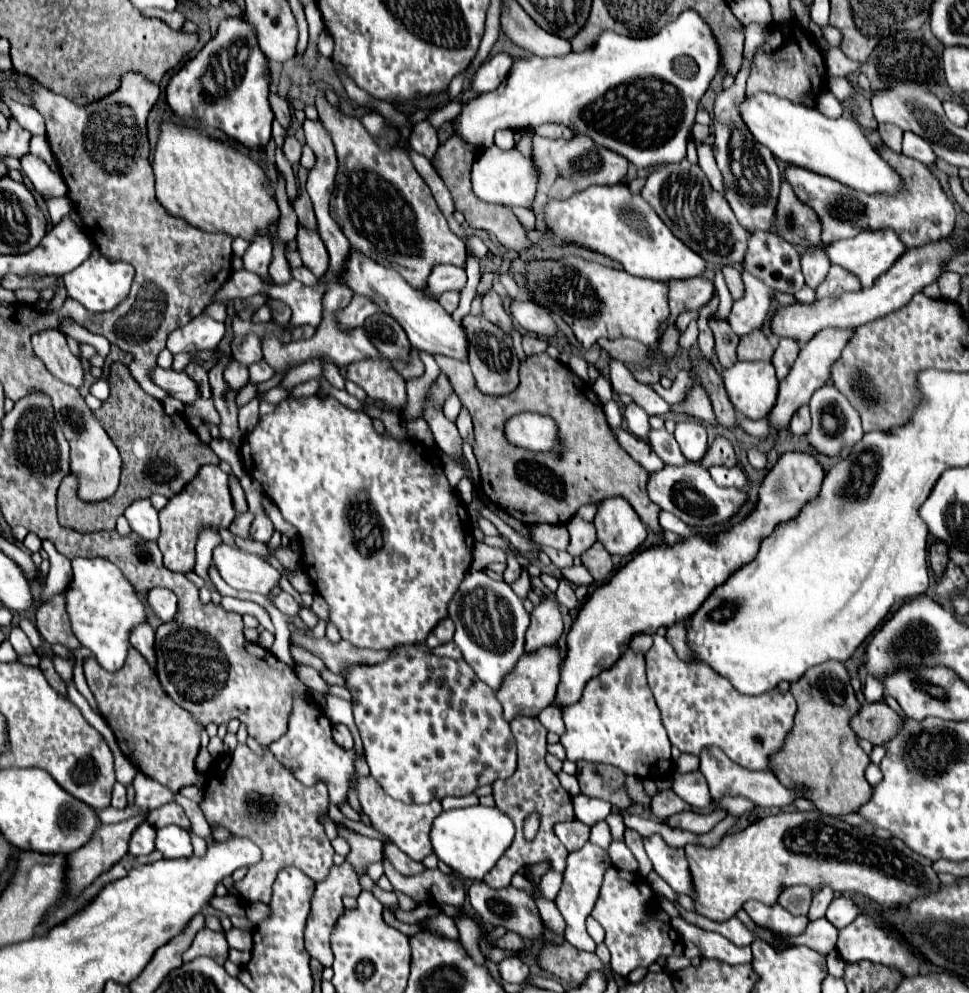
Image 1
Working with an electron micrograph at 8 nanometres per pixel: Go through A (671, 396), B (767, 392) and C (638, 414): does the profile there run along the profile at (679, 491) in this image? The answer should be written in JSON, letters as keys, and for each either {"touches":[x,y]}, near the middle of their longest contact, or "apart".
{"A":"apart","B":"apart","C":"apart"}

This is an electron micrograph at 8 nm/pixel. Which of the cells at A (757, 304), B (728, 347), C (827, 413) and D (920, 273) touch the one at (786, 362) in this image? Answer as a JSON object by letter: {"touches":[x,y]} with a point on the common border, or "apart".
{"A":"apart","B":"apart","C":"apart","D":{"touches":[790,338]}}

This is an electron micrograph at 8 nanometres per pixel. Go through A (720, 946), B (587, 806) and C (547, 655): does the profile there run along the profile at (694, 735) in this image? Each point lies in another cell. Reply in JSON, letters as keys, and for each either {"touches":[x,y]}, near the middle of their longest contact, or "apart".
{"A":"apart","B":"apart","C":"apart"}

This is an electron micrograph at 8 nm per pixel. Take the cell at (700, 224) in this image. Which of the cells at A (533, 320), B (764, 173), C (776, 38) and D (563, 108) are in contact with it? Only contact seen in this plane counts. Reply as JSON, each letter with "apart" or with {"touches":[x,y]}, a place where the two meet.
{"A":"apart","B":{"touches":[734,215]},"C":"apart","D":{"touches":[671,163]}}

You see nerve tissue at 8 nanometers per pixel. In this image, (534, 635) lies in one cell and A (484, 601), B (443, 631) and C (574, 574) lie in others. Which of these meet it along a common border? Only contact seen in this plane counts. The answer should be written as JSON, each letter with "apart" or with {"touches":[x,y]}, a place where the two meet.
{"A":{"touches":[525,632]},"B":"apart","C":"apart"}

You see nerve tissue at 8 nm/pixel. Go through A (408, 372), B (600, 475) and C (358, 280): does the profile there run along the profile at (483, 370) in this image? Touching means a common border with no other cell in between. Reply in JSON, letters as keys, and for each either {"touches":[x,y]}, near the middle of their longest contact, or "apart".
{"A":"apart","B":{"touches":[491,394]},"C":{"touches":[466,339]}}

